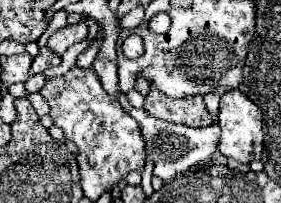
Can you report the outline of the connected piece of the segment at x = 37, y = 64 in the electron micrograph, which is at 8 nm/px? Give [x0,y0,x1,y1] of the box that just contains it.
[29,46,61,74]

